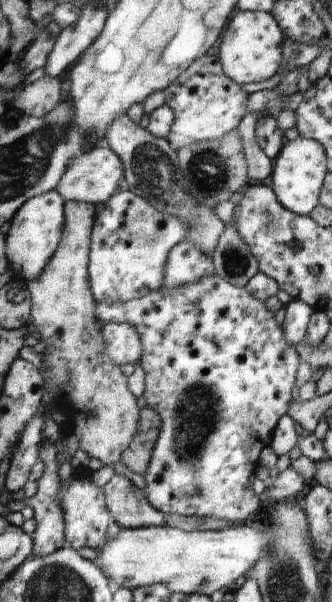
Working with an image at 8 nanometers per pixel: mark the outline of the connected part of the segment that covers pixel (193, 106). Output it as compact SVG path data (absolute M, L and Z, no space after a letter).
M206 54L194 60L192 64L176 80L173 80L168 87L164 89L165 103L173 110L175 119L172 128L166 138L168 144L172 148L181 149L185 146L190 146L192 143L202 141L218 140L237 130L242 118L246 114L252 114L252 110L248 108L248 93L240 88L221 68L221 57Z

